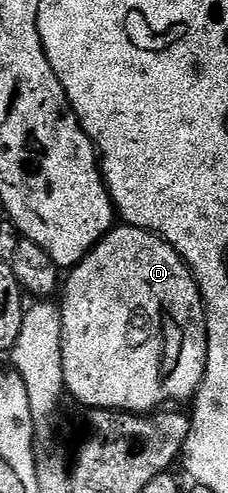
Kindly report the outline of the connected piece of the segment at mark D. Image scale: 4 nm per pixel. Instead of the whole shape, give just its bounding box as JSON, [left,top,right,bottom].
[61,224,207,415]

